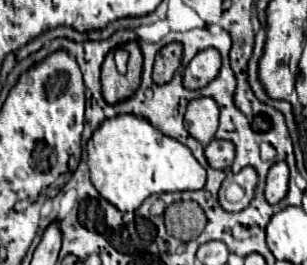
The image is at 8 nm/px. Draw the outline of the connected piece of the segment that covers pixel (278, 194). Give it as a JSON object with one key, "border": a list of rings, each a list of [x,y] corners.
{"border":[[[284,162],[272,164],[266,176],[266,188],[264,196],[270,204],[278,204],[288,192],[288,166]]]}

